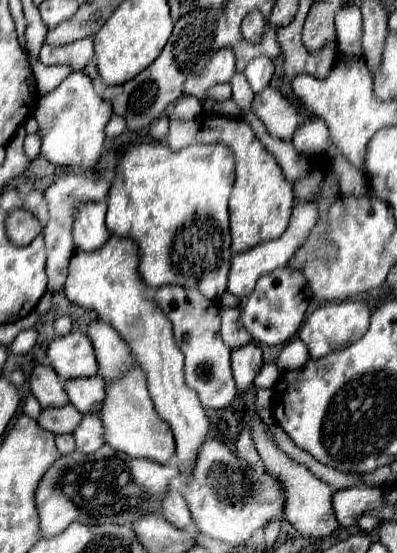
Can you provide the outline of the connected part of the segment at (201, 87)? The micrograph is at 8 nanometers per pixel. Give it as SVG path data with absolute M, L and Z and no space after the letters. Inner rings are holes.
M217 50L217 54L207 62L207 66L193 78L185 82L185 94L197 96L201 102L205 102L205 94L211 86L229 82L235 74L235 58L233 50Z

